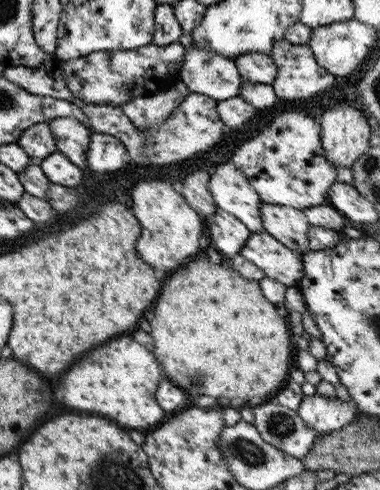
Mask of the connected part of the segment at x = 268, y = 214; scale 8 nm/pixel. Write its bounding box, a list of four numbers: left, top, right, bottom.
[259,203,310,254]

